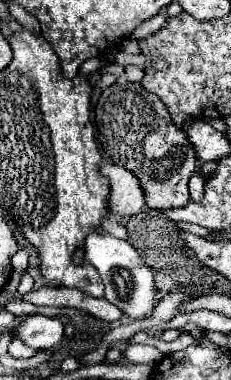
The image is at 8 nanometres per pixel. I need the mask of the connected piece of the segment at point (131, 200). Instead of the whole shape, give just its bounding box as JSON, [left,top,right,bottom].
[100,165,146,215]

